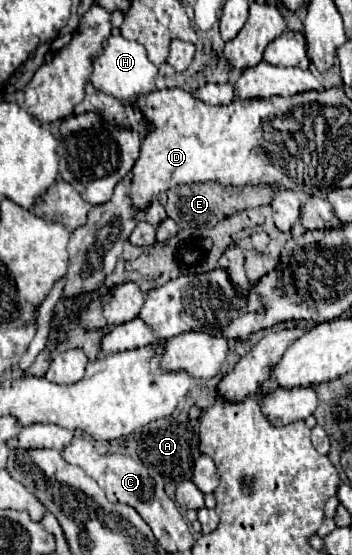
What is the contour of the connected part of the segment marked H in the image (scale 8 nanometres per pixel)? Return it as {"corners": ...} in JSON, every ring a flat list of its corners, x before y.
{"corners":[[110,36,104,44,104,50,92,58,92,74,88,78,88,82,100,90,100,92,106,92,118,100,134,100,138,94,146,94,146,92,152,92,156,90,156,74,158,74,158,68,148,60,146,56,146,50,142,44,138,42,130,42,122,36]]}

